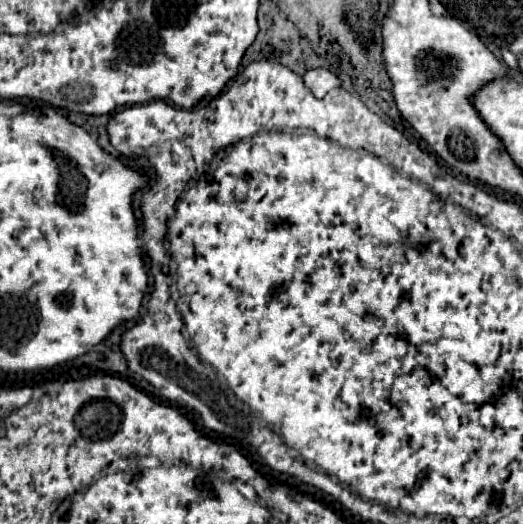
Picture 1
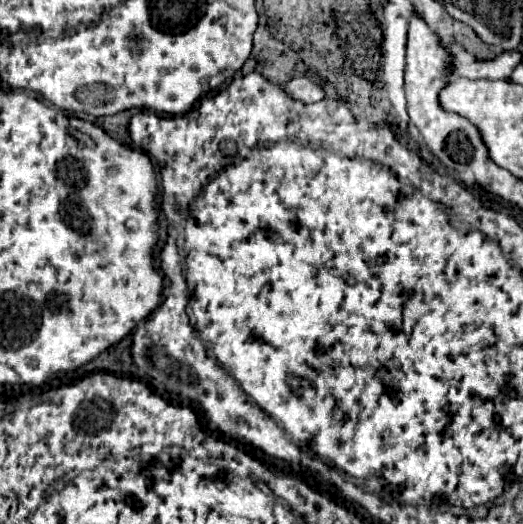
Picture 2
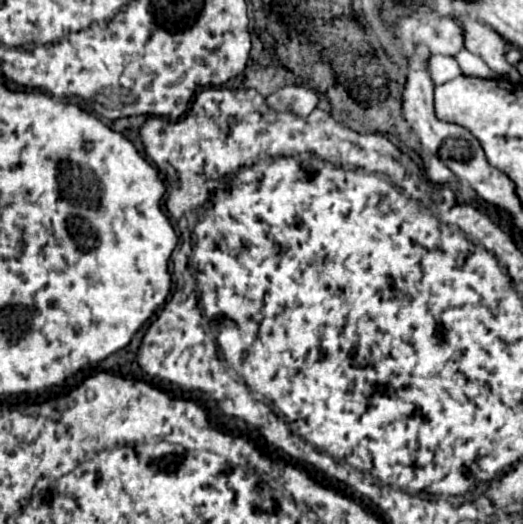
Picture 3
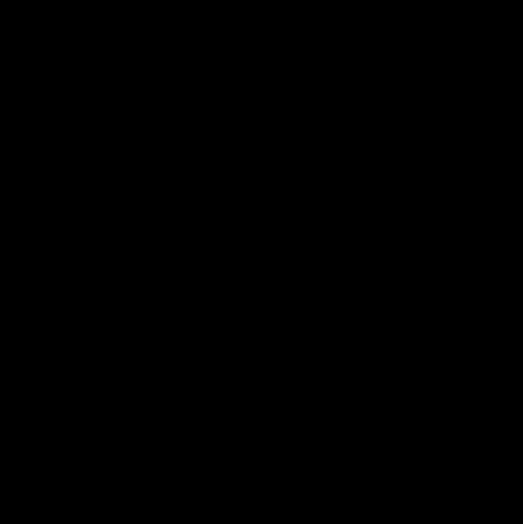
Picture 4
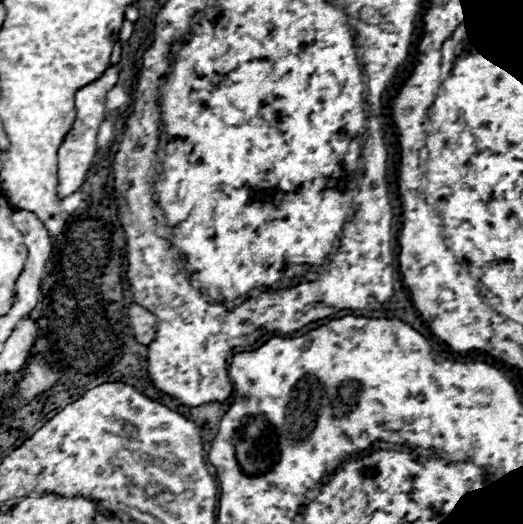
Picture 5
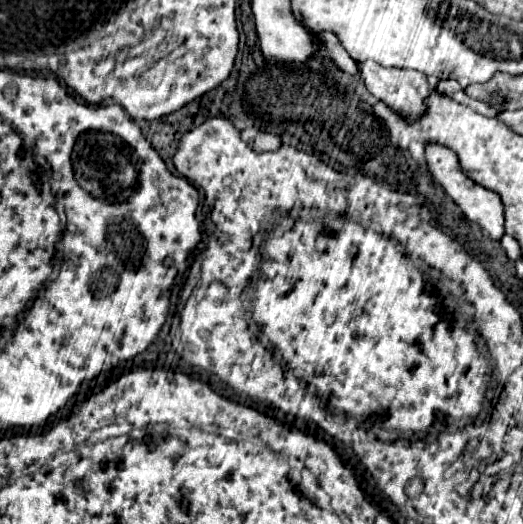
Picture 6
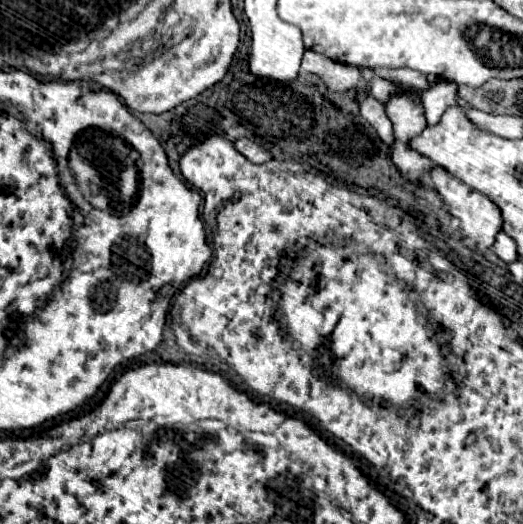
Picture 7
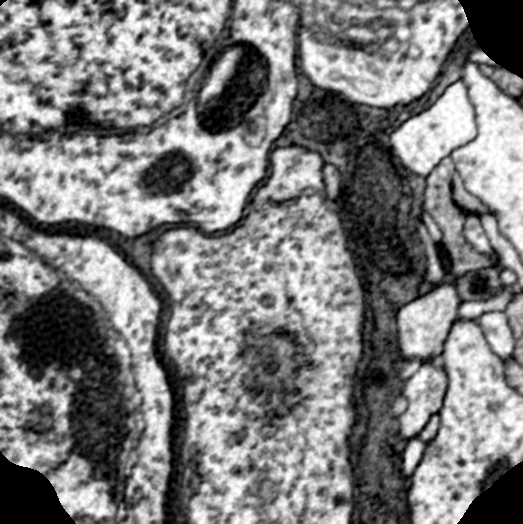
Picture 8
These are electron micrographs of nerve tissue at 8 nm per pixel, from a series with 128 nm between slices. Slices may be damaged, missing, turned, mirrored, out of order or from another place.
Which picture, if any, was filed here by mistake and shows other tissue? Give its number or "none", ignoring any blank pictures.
none

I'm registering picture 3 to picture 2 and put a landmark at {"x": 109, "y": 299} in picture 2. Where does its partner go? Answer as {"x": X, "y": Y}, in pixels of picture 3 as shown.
{"x": 109, "y": 299}

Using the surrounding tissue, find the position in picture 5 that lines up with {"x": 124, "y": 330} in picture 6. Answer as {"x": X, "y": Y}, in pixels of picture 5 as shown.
{"x": 391, "y": 345}

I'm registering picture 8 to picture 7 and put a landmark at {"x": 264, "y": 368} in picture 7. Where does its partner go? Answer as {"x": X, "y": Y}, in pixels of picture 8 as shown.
{"x": 181, "y": 331}

